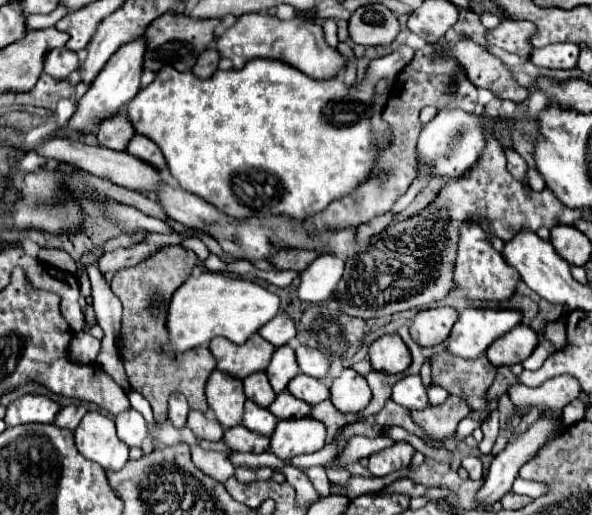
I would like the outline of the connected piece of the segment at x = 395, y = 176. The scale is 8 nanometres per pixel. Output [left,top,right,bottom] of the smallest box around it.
[307,45,477,229]

